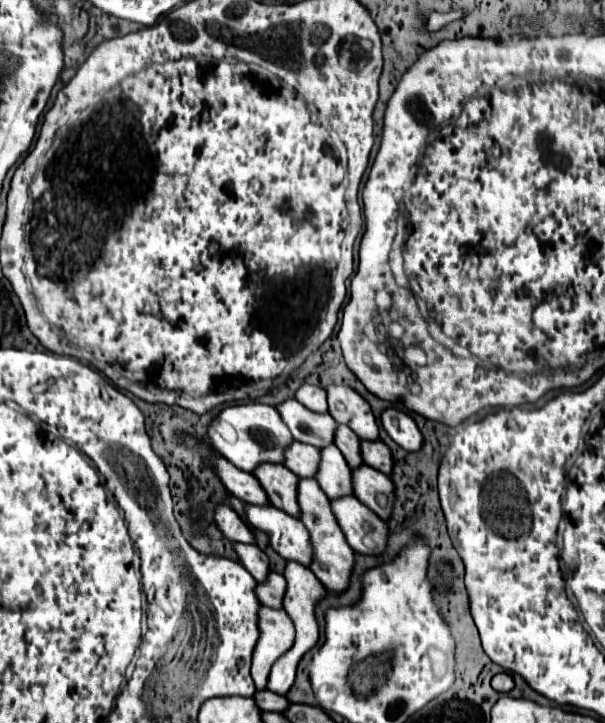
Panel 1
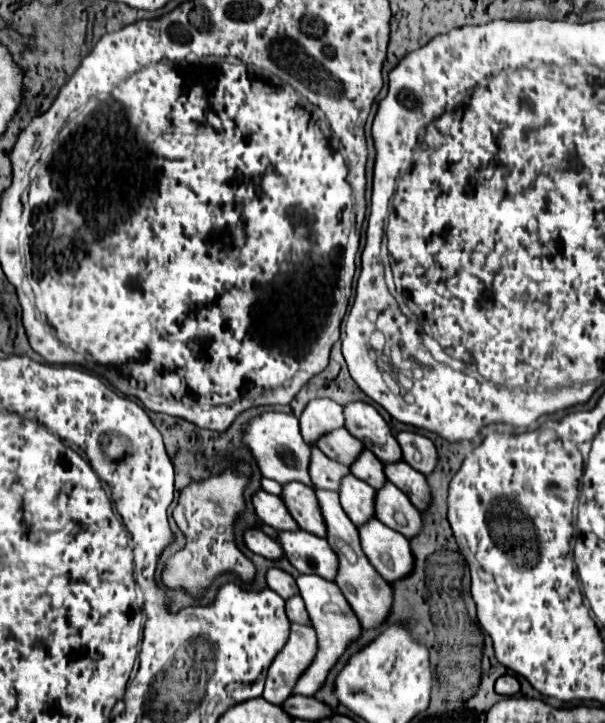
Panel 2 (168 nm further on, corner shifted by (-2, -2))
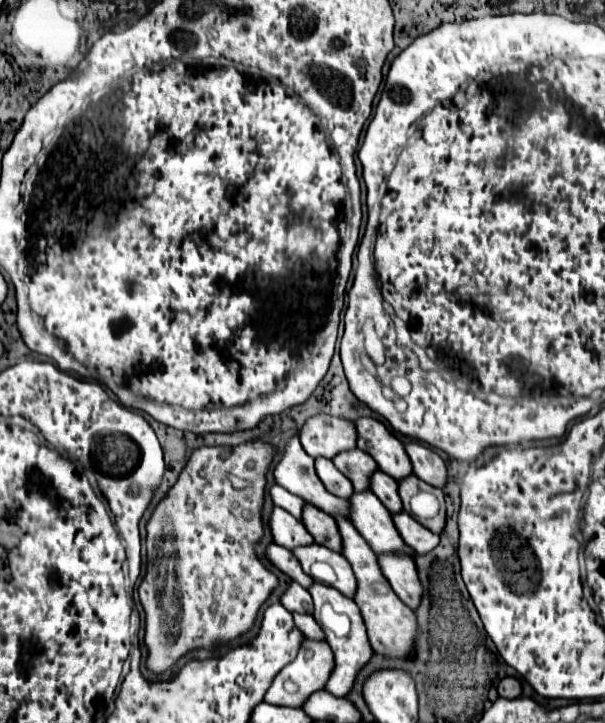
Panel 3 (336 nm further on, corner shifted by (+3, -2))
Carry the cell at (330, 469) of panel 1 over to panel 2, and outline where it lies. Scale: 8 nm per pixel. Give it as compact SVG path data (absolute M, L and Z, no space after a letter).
M352 473L342 477L338 495L340 505L344 507L346 515L352 519L354 525L360 525L360 521L368 521L368 517L374 517L372 497L376 495L376 489L372 489L368 483L360 481Z

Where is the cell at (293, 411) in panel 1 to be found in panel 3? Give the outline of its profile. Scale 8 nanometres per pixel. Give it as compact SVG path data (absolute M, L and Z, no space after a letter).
M361 449L343 451L333 459L335 467L347 475L347 479L353 483L355 491L369 491L371 489L371 475L379 469L373 457L363 453Z

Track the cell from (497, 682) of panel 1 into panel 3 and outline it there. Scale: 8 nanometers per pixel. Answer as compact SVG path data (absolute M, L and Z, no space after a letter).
M505 677L499 687L499 697L505 697L505 699L517 699L521 695L521 683L515 679L515 677Z

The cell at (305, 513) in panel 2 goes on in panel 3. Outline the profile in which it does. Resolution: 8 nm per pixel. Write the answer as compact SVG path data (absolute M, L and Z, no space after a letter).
M305 505L303 511L303 525L307 527L307 531L313 535L315 543L333 549L337 553L341 553L341 537L339 537L339 529L337 523L331 515L319 511L313 505Z

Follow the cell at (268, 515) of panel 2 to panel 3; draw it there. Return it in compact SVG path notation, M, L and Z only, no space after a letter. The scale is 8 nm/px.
M281 507L273 509L269 523L271 523L271 533L273 533L275 543L289 549L289 551L313 543L313 537L305 529L305 525Z

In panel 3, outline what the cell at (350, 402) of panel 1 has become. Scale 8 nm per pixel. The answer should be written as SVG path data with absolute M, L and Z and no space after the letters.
M363 417L355 423L355 427L359 433L357 447L369 453L383 473L395 477L395 481L401 481L413 473L413 465L403 443L383 423Z

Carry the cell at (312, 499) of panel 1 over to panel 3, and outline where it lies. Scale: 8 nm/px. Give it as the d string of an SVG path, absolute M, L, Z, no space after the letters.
M339 517L337 525L339 525L339 533L343 537L343 557L351 563L353 573L355 573L357 583L359 583L357 593L355 593L355 603L359 605L359 609L363 613L371 647L375 649L375 653L389 657L389 659L411 659L411 657L415 657L415 640L418 633L415 613L407 605L403 605L399 601L399 597L395 597L389 582L379 569L377 555L367 545L367 541L363 541L363 537L357 533L353 523Z

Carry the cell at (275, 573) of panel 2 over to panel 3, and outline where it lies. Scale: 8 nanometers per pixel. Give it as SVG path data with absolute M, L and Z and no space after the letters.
M291 583L289 589L283 593L281 603L291 611L291 613L313 613L313 601L307 589L303 589L299 583Z

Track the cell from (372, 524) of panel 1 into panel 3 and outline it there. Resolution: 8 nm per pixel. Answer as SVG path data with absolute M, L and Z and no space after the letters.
M385 553L379 555L379 565L397 597L415 611L423 597L423 585L419 581L413 559L401 553Z

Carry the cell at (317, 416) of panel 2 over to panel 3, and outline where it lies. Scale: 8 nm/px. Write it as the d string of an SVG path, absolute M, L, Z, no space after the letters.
M315 415L301 429L301 445L313 459L333 459L337 453L357 447L357 429L351 421Z

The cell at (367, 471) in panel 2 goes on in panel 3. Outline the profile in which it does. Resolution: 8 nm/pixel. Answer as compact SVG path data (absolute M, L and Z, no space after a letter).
M377 471L371 477L371 491L381 499L381 503L395 515L403 511L403 503L399 497L399 485L393 477L387 477L387 473Z

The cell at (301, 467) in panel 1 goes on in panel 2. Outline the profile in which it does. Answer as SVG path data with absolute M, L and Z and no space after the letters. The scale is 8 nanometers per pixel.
M312 447L308 473L310 473L312 485L316 489L332 489L332 491L336 491L338 483L340 483L340 477L344 477L344 473L348 473L348 471L350 471L348 467L336 463L334 459L326 457L320 449Z

